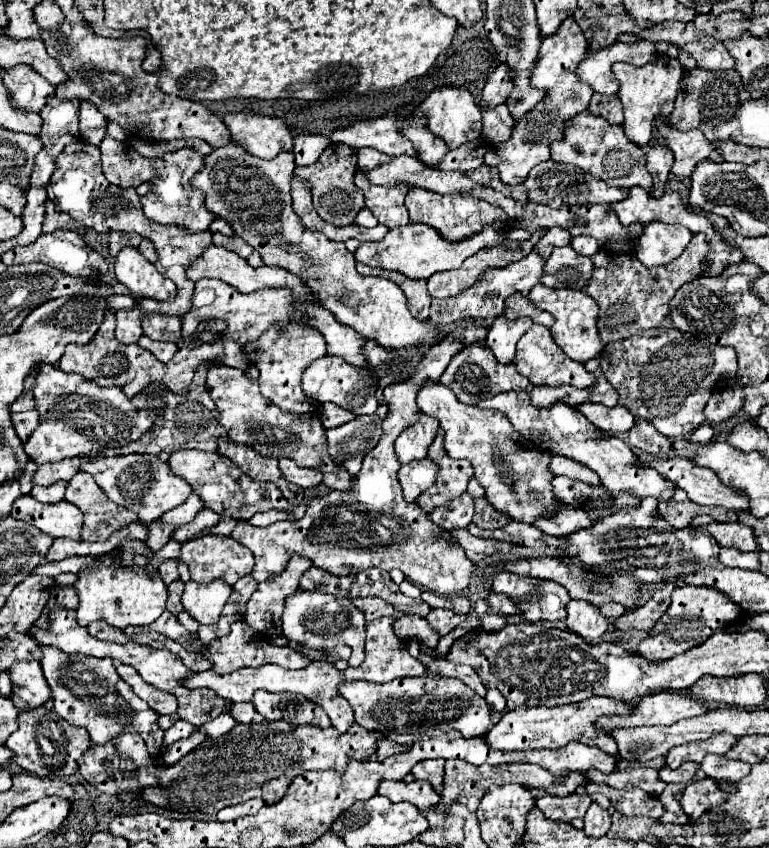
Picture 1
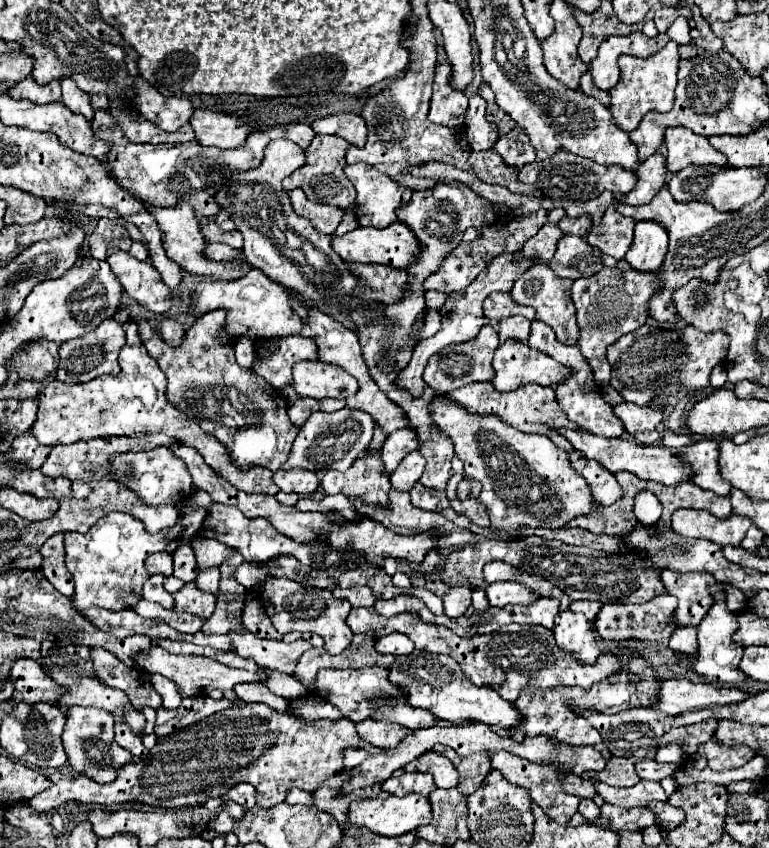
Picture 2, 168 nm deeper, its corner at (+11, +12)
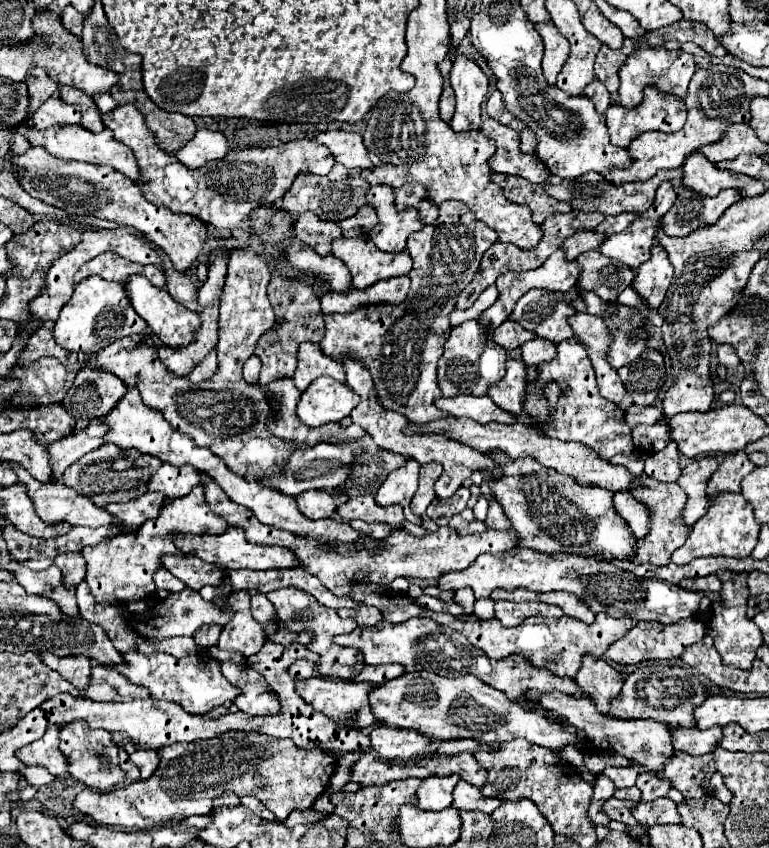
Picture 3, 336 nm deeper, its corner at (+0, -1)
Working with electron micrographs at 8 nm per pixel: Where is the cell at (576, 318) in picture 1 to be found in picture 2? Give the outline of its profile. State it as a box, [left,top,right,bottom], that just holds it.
[510,263,580,343]

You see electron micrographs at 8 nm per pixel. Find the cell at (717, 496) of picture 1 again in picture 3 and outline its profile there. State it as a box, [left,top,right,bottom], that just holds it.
[407,418,637,492]

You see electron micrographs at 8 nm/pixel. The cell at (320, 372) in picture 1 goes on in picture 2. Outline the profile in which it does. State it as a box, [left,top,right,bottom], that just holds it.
[292,361,358,399]

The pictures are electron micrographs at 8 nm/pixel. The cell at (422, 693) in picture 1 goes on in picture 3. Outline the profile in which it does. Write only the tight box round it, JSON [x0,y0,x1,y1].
[295,678,381,730]

